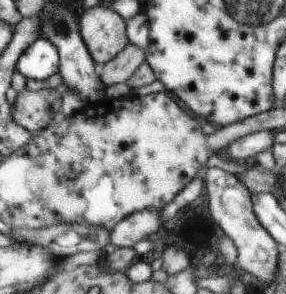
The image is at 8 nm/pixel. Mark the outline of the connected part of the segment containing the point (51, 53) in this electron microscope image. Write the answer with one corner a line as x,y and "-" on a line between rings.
40,36
21,53
17,61
17,70
26,78
27,82
29,82
30,79
43,80
43,78
55,74
58,72
57,47
47,37

